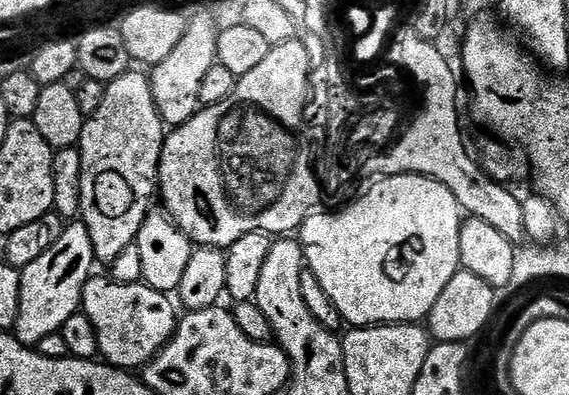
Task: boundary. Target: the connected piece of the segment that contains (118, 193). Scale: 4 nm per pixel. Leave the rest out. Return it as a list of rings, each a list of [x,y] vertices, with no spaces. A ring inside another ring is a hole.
[[[136,69],[124,71],[115,81],[111,81],[105,88],[99,109],[95,109],[95,113],[86,118],[79,144],[83,161],[79,219],[85,224],[87,233],[91,233],[91,245],[95,249],[98,264],[114,263],[123,249],[136,244],[139,229],[154,206],[159,191],[161,154],[166,134],[167,128],[155,105],[149,75]]]

